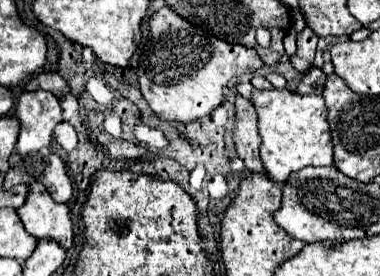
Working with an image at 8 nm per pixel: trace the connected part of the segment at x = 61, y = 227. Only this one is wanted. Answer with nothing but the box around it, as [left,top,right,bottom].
[17,182,73,250]

